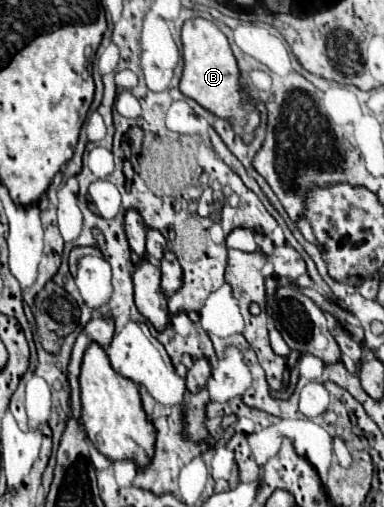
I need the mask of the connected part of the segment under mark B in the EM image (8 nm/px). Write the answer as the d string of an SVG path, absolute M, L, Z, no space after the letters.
M203 17L187 19L181 29L181 45L183 45L183 77L181 77L181 93L185 97L195 99L201 107L207 111L225 117L231 121L237 135L243 137L245 143L253 139L253 129L259 125L259 115L255 113L253 105L241 93L239 83L239 67L231 53L231 47L227 43L227 37L221 33L221 29Z

